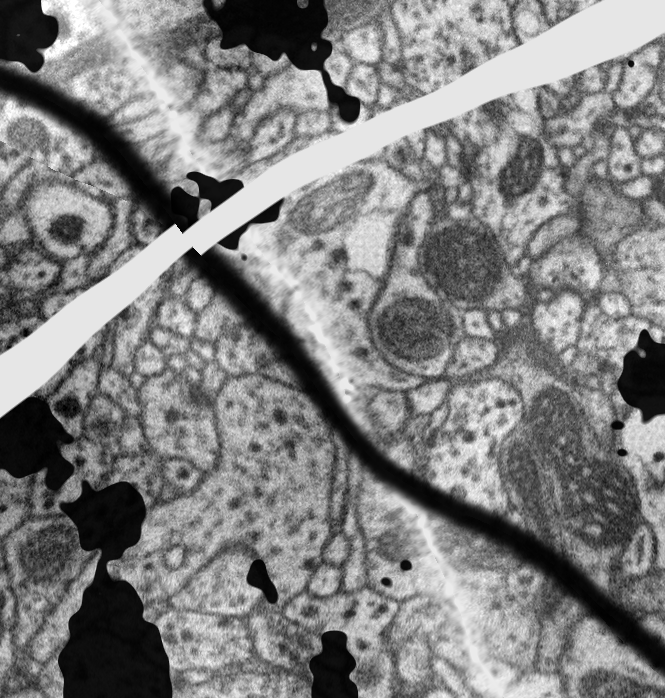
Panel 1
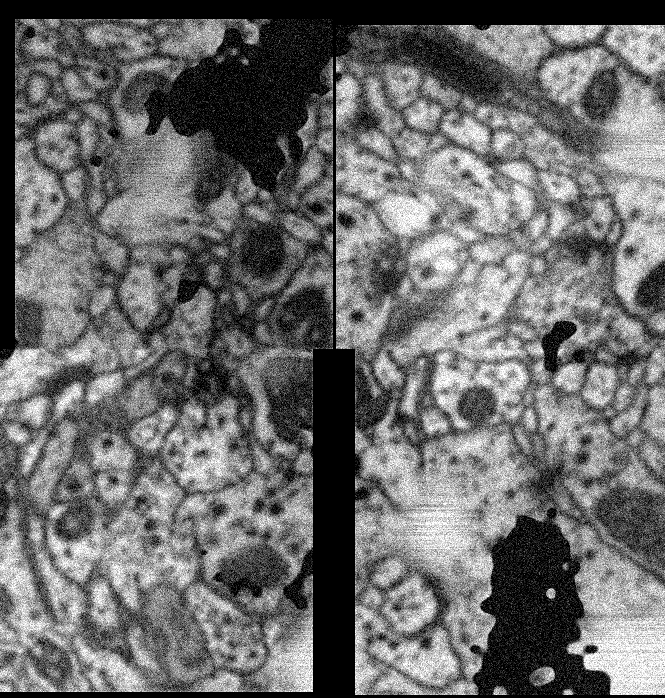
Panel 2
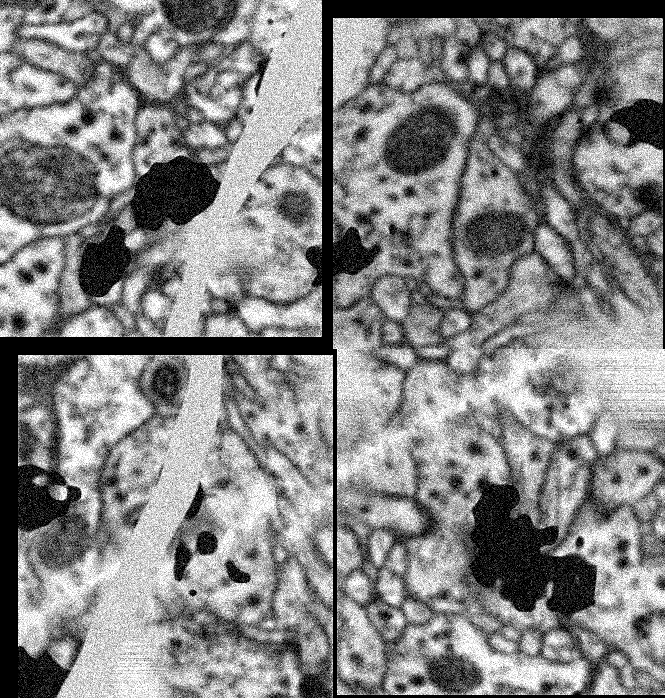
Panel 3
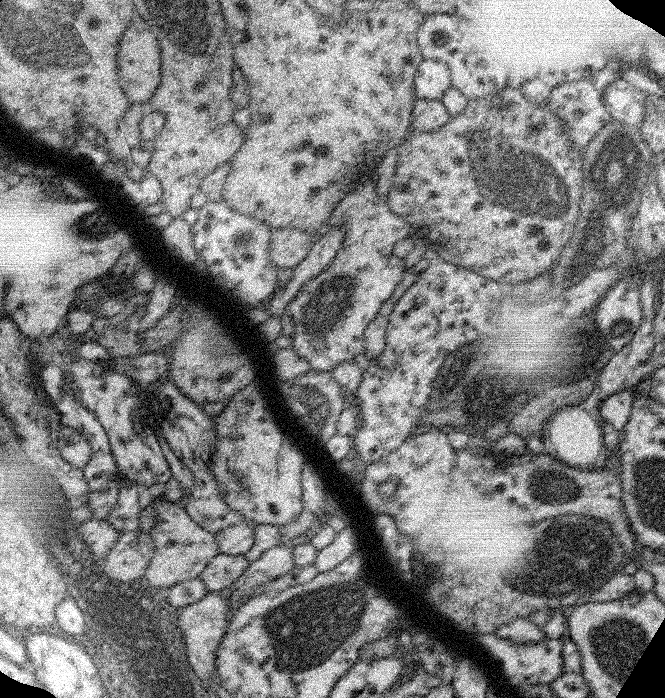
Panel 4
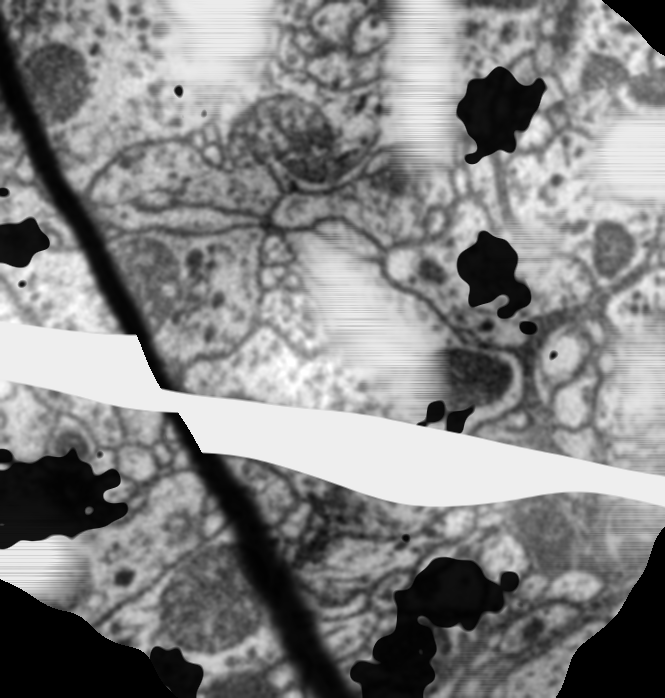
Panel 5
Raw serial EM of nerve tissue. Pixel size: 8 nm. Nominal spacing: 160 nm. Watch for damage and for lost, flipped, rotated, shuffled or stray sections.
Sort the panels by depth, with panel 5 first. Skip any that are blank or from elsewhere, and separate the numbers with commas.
5, 3, 1, 4, 2

